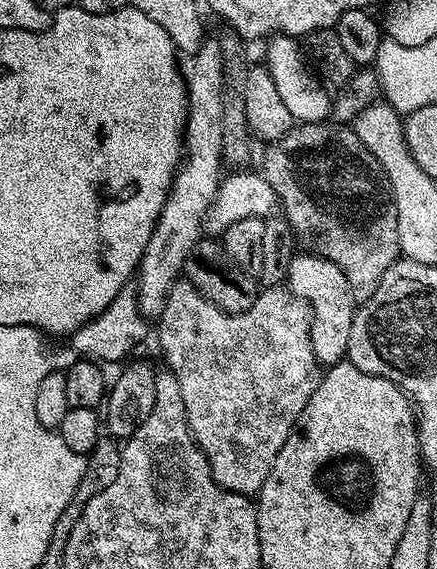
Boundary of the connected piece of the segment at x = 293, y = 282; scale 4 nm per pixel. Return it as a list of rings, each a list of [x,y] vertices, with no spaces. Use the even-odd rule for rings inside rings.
[[[295,253],[292,264],[288,264],[285,285],[290,293],[303,298],[310,306],[310,335],[312,352],[323,367],[329,368],[346,358],[348,332],[352,332],[352,320],[356,309],[356,299],[348,288],[344,272],[336,264],[320,254]]]

